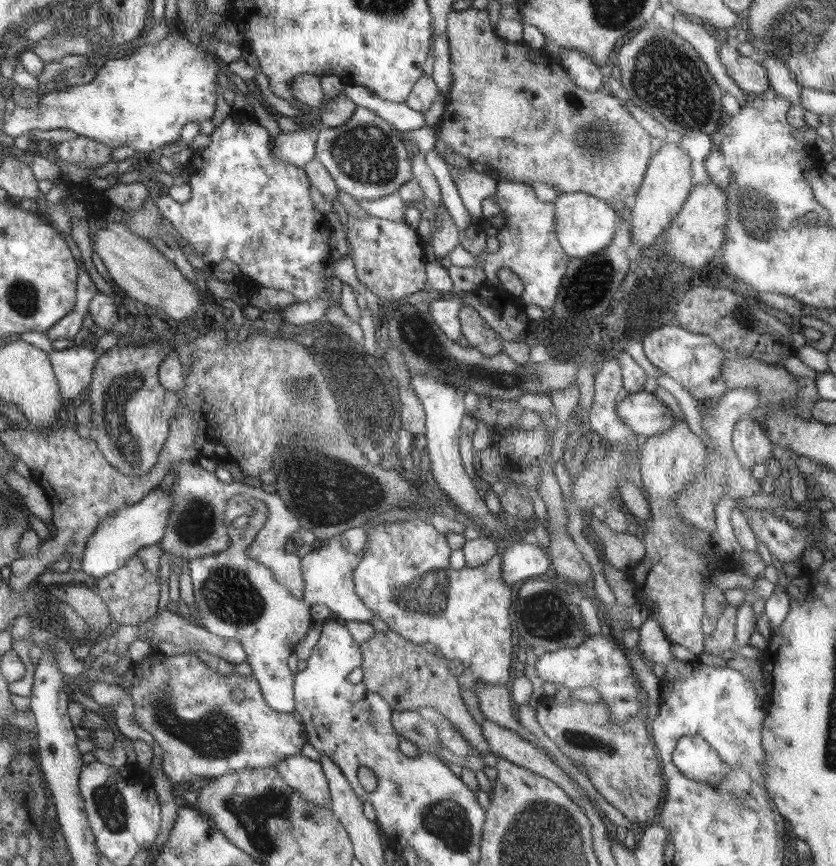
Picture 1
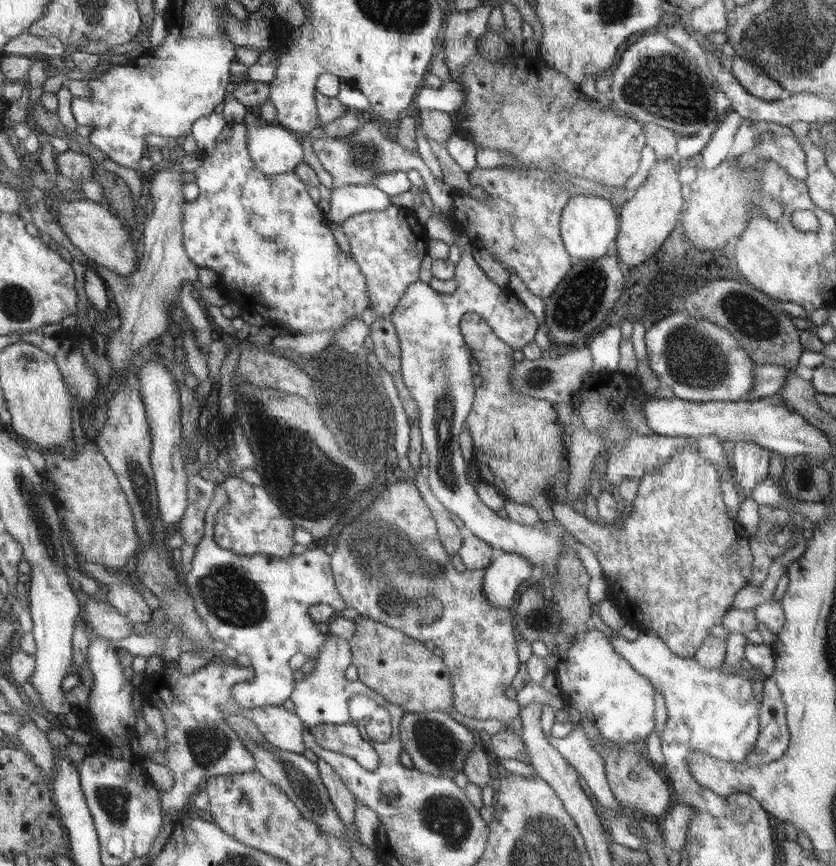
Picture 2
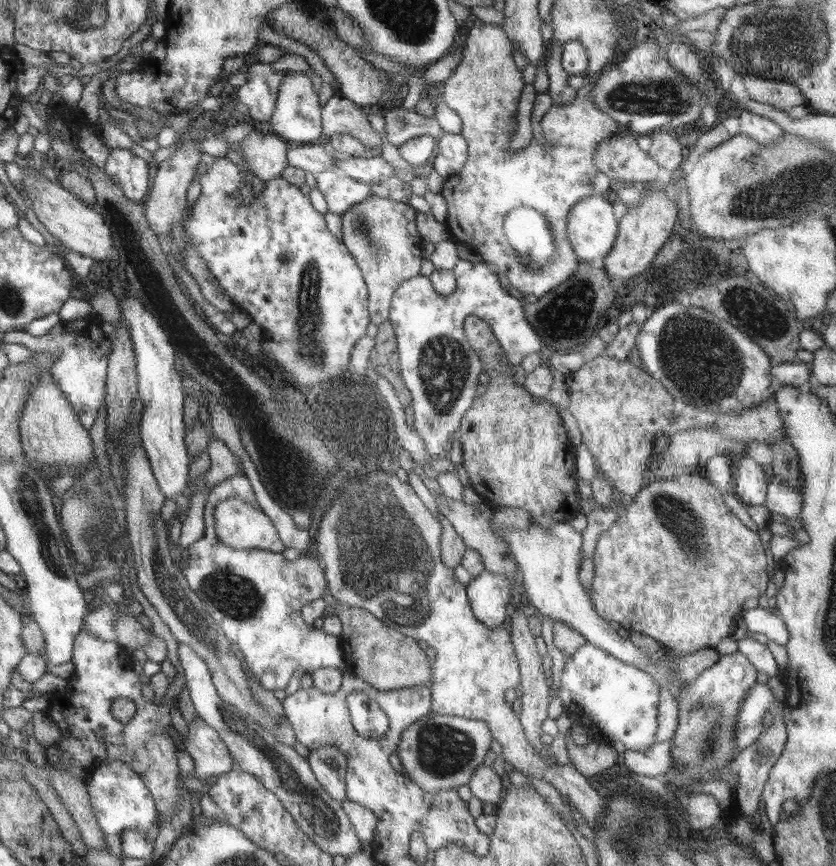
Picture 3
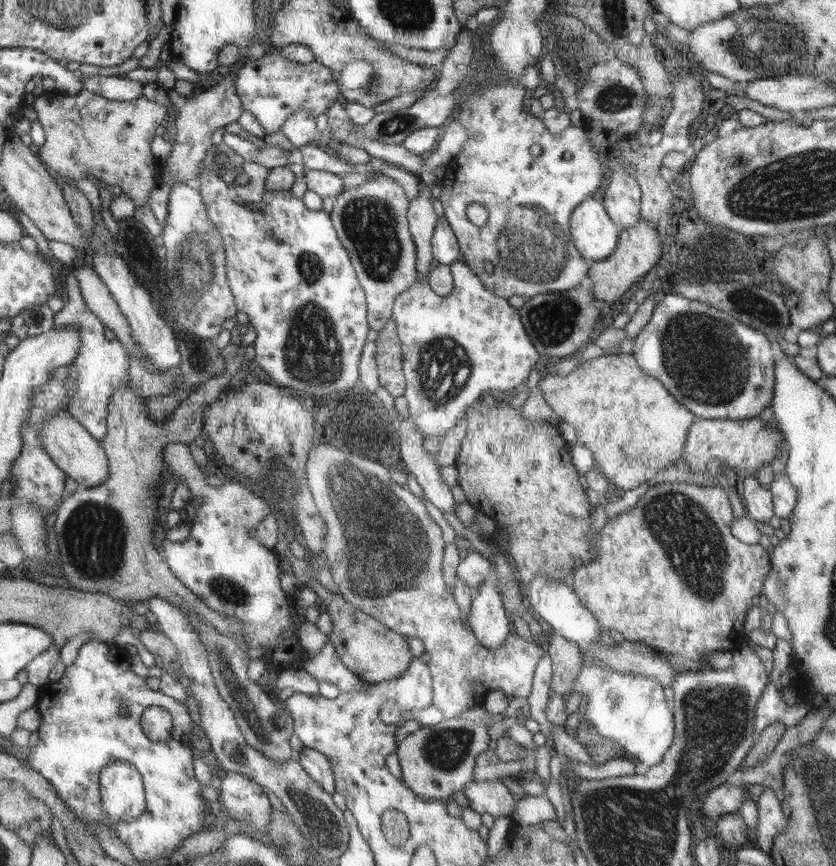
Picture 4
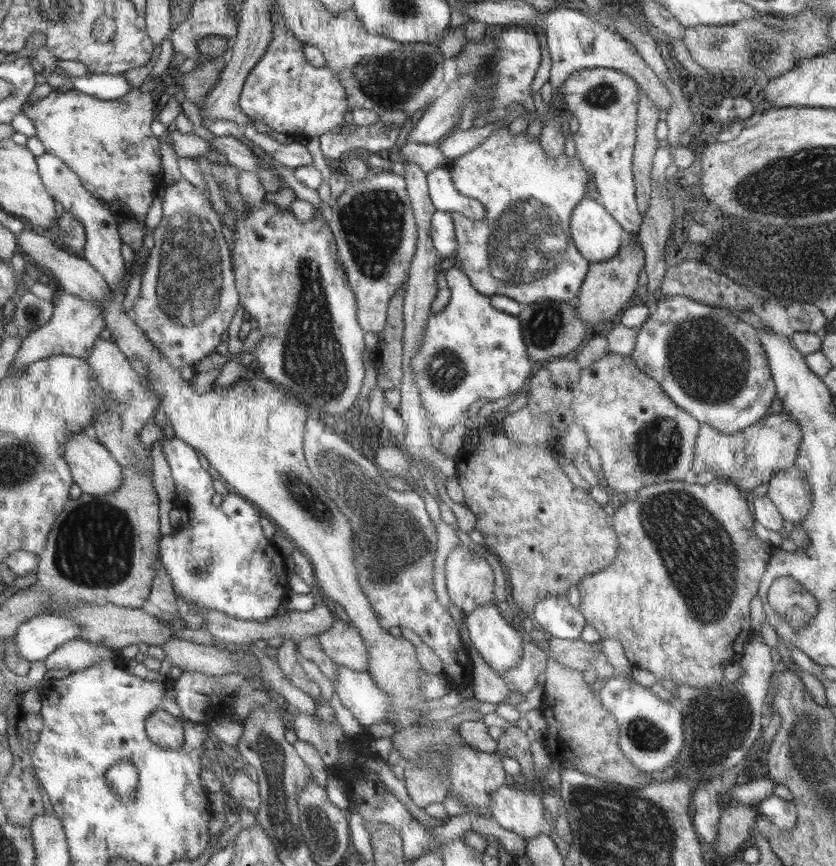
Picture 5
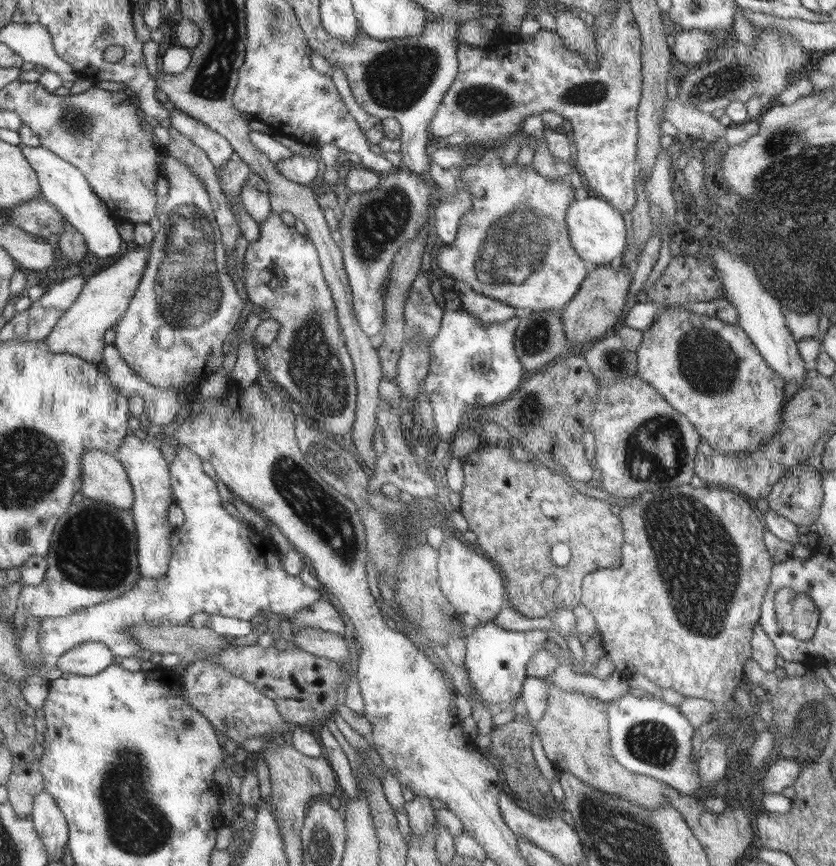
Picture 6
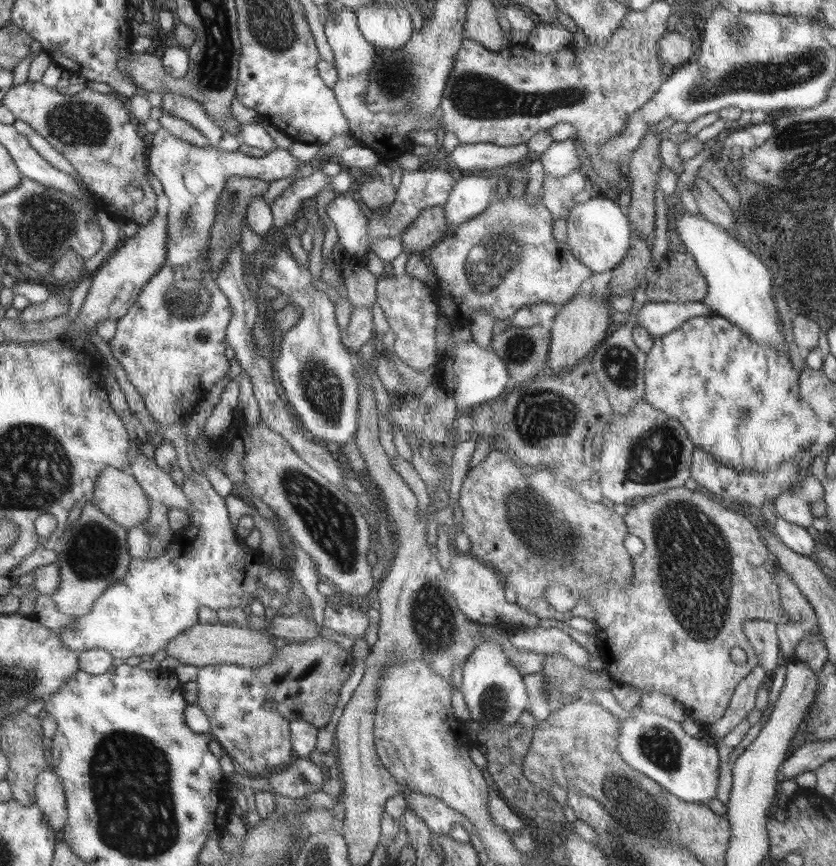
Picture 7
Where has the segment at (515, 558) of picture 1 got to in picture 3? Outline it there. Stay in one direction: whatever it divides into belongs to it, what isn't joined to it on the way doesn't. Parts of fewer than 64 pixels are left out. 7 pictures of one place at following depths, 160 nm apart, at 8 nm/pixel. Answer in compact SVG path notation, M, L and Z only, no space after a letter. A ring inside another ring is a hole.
M487 570L473 576L468 584L469 602L474 616L489 628L501 626L506 620L506 606L510 604L514 578L505 574L492 574Z

